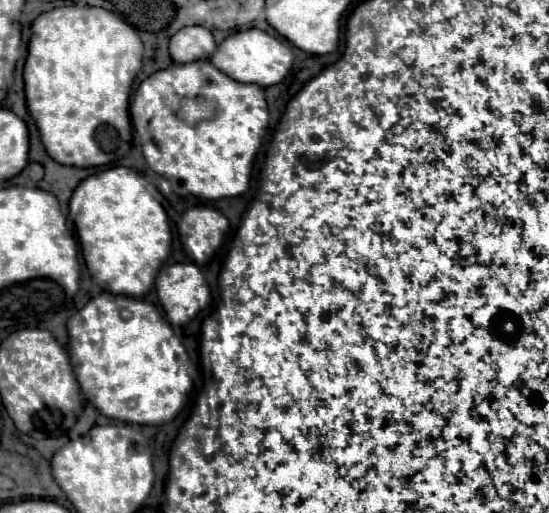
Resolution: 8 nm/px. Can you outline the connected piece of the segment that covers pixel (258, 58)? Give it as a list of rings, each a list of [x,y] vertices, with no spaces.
[[[249,28],[243,32],[231,34],[211,56],[211,64],[223,70],[229,78],[235,78],[237,82],[253,82],[263,88],[279,84],[291,70],[293,60],[293,52],[283,40],[269,36],[259,28]]]

